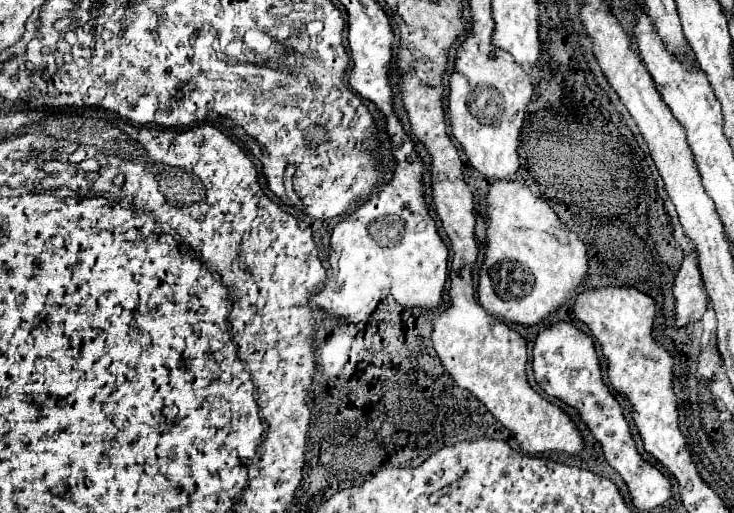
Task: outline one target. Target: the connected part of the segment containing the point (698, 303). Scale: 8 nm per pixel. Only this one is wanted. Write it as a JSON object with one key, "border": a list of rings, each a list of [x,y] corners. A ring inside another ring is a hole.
{"border":[[[691,252],[685,256],[681,270],[673,282],[673,300],[675,300],[675,328],[685,328],[703,318],[709,298],[703,286],[703,278],[699,274],[697,254]]]}

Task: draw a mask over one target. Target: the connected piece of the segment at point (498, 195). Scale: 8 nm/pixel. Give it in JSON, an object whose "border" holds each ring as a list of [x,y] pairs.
{"border":[[[495,180],[489,184],[485,232],[487,232],[487,246],[485,246],[483,264],[479,268],[477,294],[481,306],[489,314],[505,318],[509,322],[533,326],[581,292],[581,282],[585,280],[589,268],[587,250],[583,242],[579,242],[579,238],[561,224],[561,220],[549,208],[547,202],[533,196],[523,184],[513,180],[509,182]]]}

